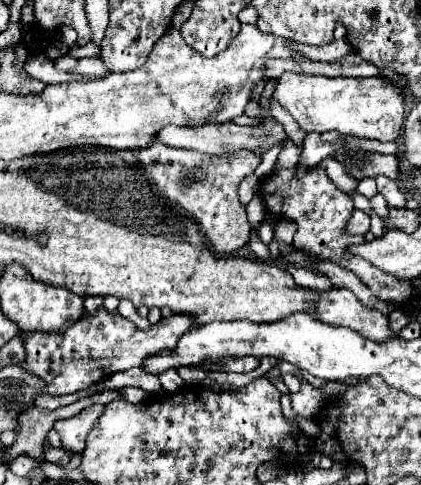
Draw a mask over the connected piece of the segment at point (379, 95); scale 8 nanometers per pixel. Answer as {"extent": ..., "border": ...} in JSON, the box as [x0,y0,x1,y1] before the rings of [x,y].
{"extent":[273,74,405,142],"border":[[[283,74],[273,98],[299,122],[305,132],[337,130],[357,138],[373,138],[381,142],[397,140],[403,128],[405,96],[381,76],[371,78],[327,78],[309,74]]]}

